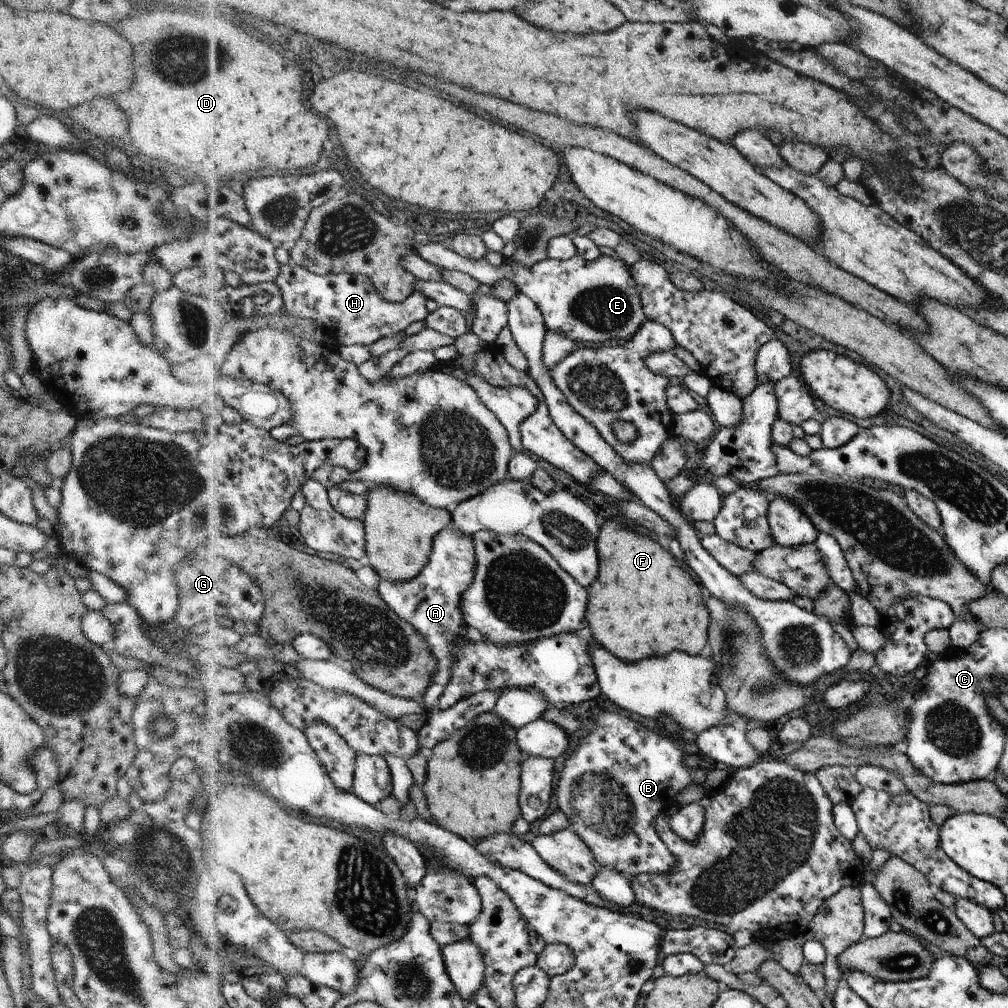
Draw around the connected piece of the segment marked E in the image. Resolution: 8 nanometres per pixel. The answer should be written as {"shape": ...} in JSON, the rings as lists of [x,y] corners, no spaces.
{"shape":[[[426,243],[422,246],[418,253],[422,258],[432,262],[435,266],[440,266],[442,270],[456,270],[456,272],[464,272],[468,276],[472,276],[474,280],[478,280],[480,284],[494,285],[500,277],[506,276],[508,280],[513,282],[520,294],[529,296],[540,309],[542,313],[546,330],[556,332],[556,334],[564,334],[566,338],[580,342],[580,344],[612,344],[612,340],[628,340],[630,334],[634,334],[638,330],[638,326],[644,322],[644,306],[643,301],[638,300],[640,290],[636,288],[636,280],[632,278],[632,274],[628,274],[628,270],[622,266],[619,259],[601,254],[598,260],[584,260],[583,256],[578,254],[572,256],[568,260],[556,260],[554,258],[546,258],[534,264],[530,268],[524,268],[520,264],[514,264],[504,260],[502,266],[493,266],[486,258],[478,258],[472,260],[468,257],[460,256],[453,249],[450,243]]]}

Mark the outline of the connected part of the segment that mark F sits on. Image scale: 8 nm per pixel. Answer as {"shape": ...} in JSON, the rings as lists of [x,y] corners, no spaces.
{"shape":[[[606,520],[600,531],[600,576],[587,588],[592,596],[588,626],[594,640],[624,662],[640,662],[672,650],[700,654],[711,630],[710,610],[704,606],[700,586],[660,542],[614,522]]]}

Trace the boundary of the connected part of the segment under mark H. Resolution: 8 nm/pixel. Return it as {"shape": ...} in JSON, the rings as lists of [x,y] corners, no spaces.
{"shape":[[[298,263],[282,264],[282,272],[276,280],[284,294],[285,310],[292,316],[320,321],[330,333],[331,344],[341,346],[369,346],[384,338],[404,332],[414,322],[427,321],[431,312],[428,310],[428,296],[415,290],[404,302],[386,300],[370,275],[334,274],[319,275]]]}

